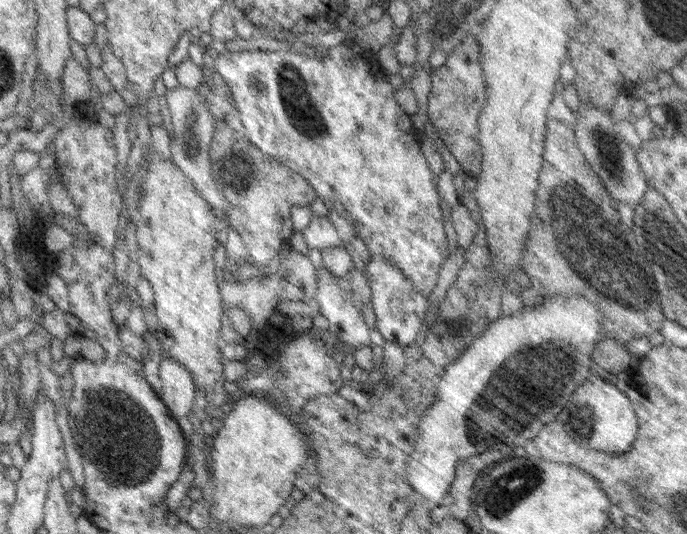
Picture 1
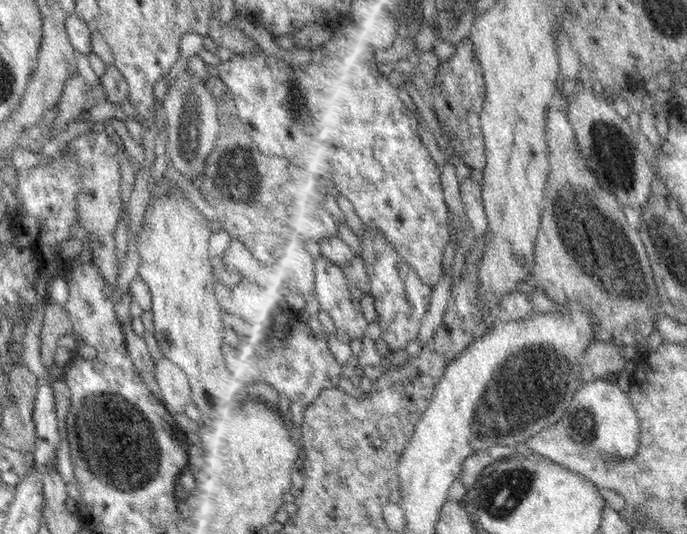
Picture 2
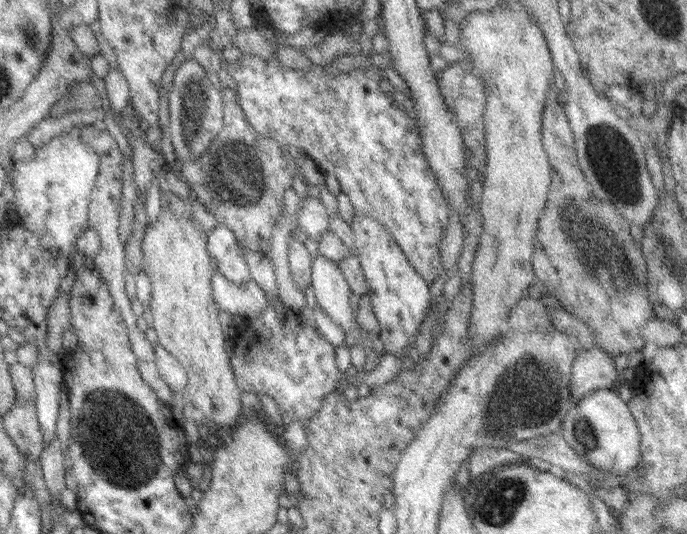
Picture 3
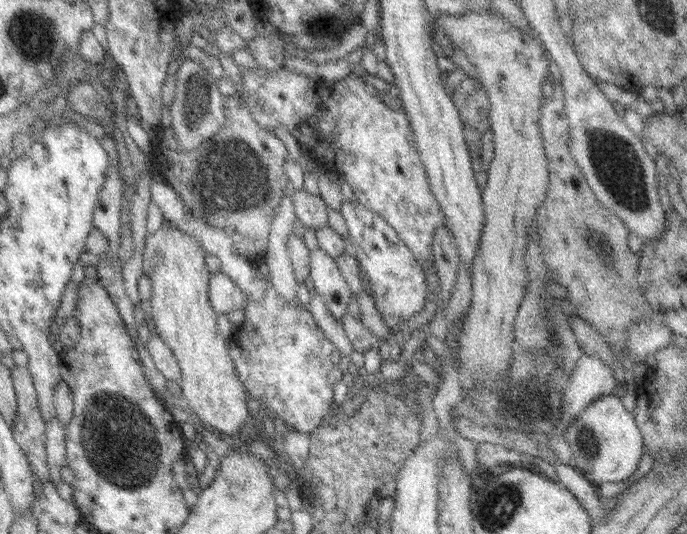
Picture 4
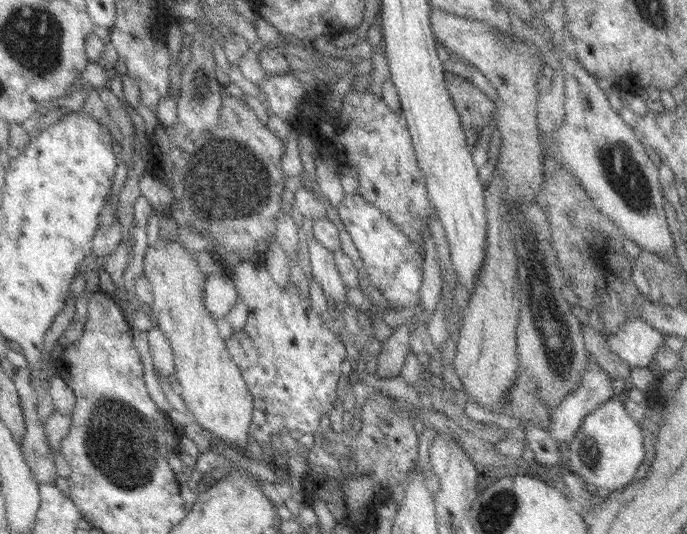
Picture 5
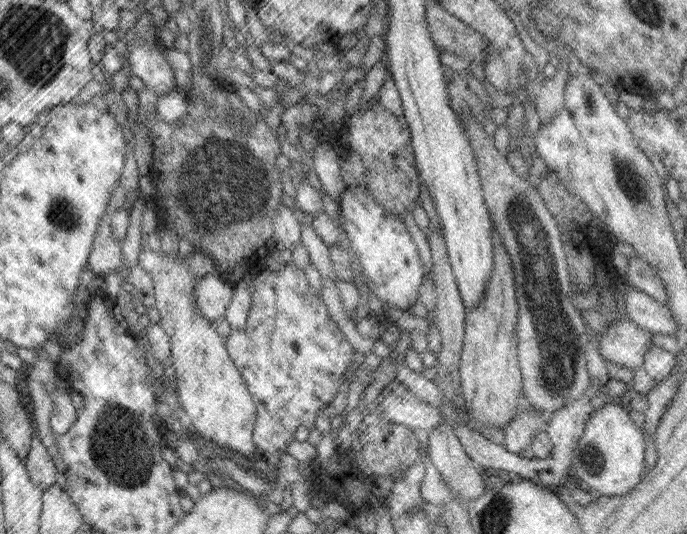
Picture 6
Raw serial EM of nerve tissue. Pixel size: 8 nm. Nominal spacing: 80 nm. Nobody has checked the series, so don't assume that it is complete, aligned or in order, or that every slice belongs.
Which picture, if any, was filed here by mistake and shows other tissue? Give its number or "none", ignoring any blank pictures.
none

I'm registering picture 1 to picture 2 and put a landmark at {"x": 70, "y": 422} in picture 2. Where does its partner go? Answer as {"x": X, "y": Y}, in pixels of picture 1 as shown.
{"x": 71, "y": 418}

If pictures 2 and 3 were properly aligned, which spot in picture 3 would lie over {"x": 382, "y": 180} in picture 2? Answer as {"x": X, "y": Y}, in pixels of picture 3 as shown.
{"x": 381, "y": 184}

